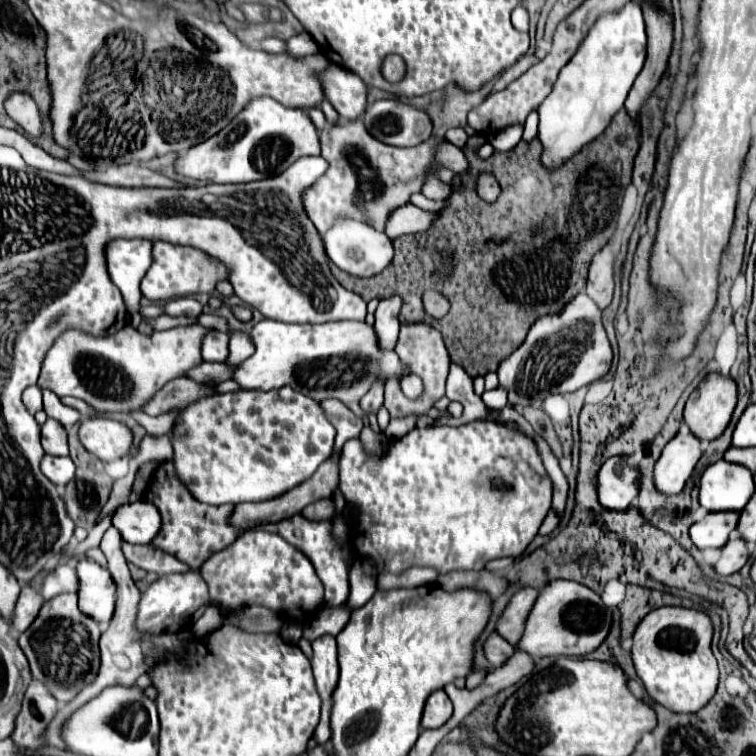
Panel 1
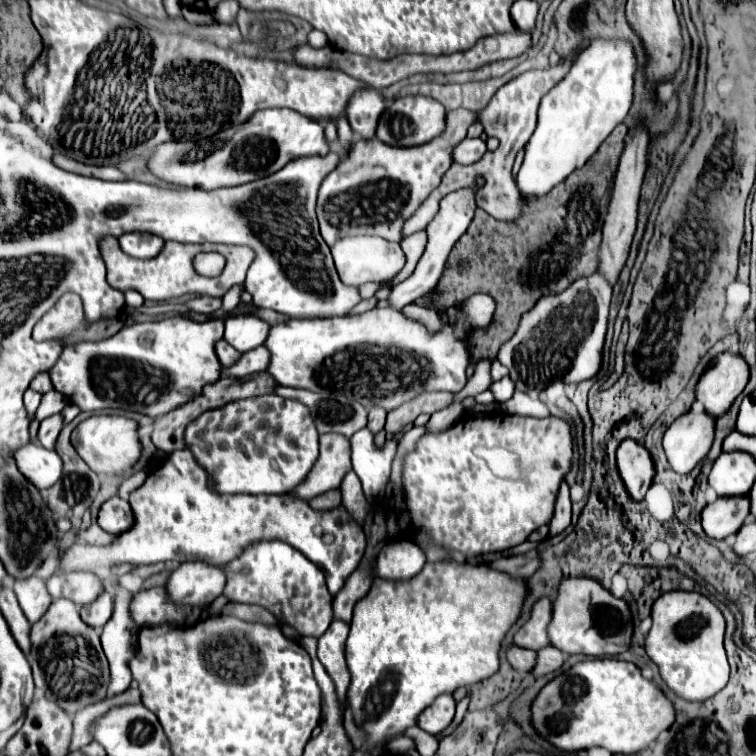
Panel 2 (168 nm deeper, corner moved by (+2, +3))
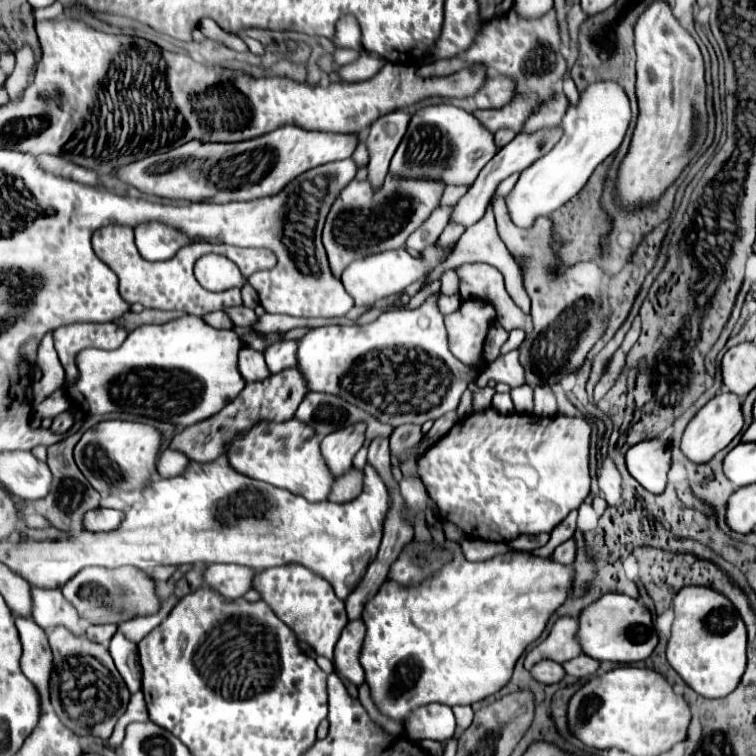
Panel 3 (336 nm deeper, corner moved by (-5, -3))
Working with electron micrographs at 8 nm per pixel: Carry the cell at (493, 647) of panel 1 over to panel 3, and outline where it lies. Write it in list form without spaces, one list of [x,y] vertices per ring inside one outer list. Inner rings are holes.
[[[543,660],[543,662],[537,662],[537,664],[531,668],[531,674],[533,674],[541,684],[555,684],[555,682],[563,680],[565,670],[563,670],[563,666],[557,664],[557,662]]]

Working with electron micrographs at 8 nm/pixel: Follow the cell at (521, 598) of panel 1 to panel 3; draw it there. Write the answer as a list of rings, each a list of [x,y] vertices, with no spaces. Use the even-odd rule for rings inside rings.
[[[559,618],[549,636],[537,646],[533,648],[527,656],[525,656],[525,668],[531,670],[533,664],[537,664],[539,660],[553,660],[553,662],[567,662],[577,658],[579,654],[583,654],[583,648],[577,640],[577,632],[579,632],[579,620],[577,618]]]

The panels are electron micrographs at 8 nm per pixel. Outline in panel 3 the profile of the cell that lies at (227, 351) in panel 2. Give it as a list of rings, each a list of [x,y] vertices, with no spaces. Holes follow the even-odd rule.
[[[249,346],[239,352],[239,372],[247,382],[261,382],[263,378],[271,376],[263,352],[257,352]]]

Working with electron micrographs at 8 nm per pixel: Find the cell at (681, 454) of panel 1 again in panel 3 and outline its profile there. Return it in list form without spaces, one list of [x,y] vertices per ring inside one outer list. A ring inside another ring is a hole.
[[[721,388],[713,400],[709,400],[697,416],[689,422],[685,428],[683,440],[681,440],[681,450],[683,454],[695,462],[695,464],[705,464],[709,462],[719,450],[723,450],[743,428],[743,412],[741,412],[741,400],[737,394],[731,394],[727,388]]]

